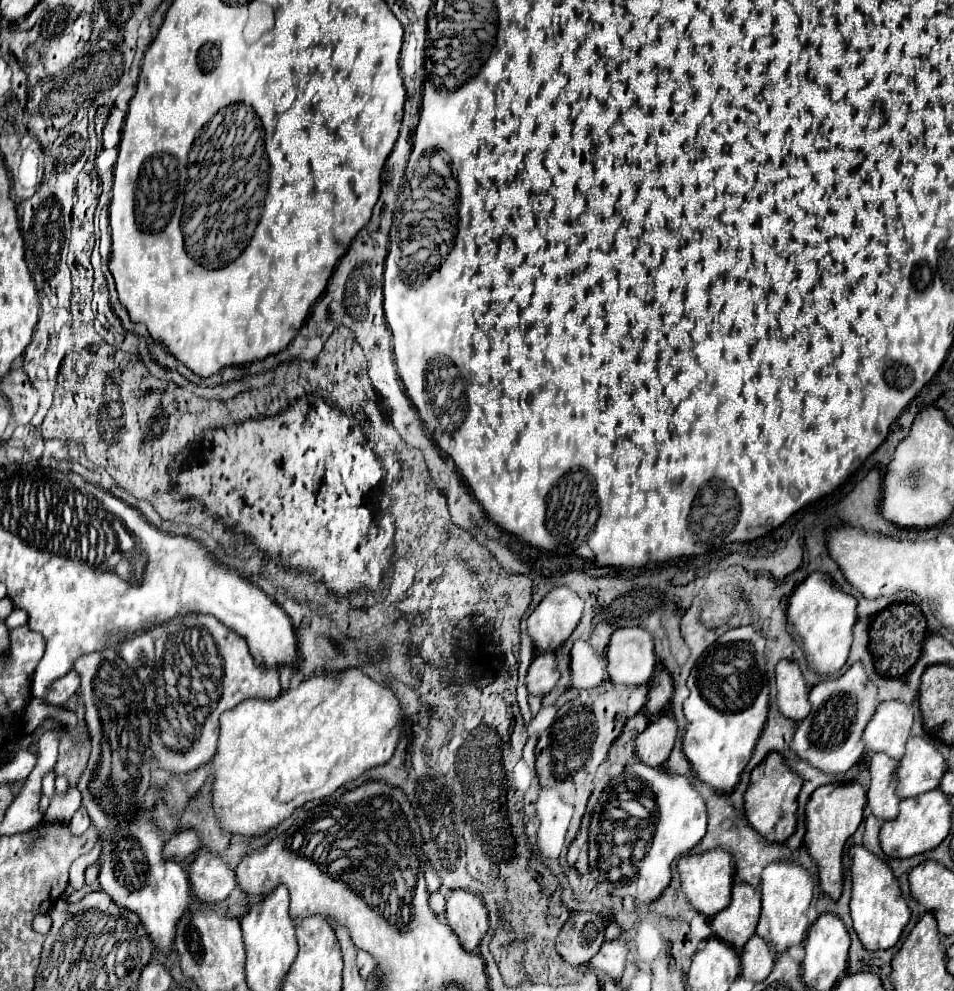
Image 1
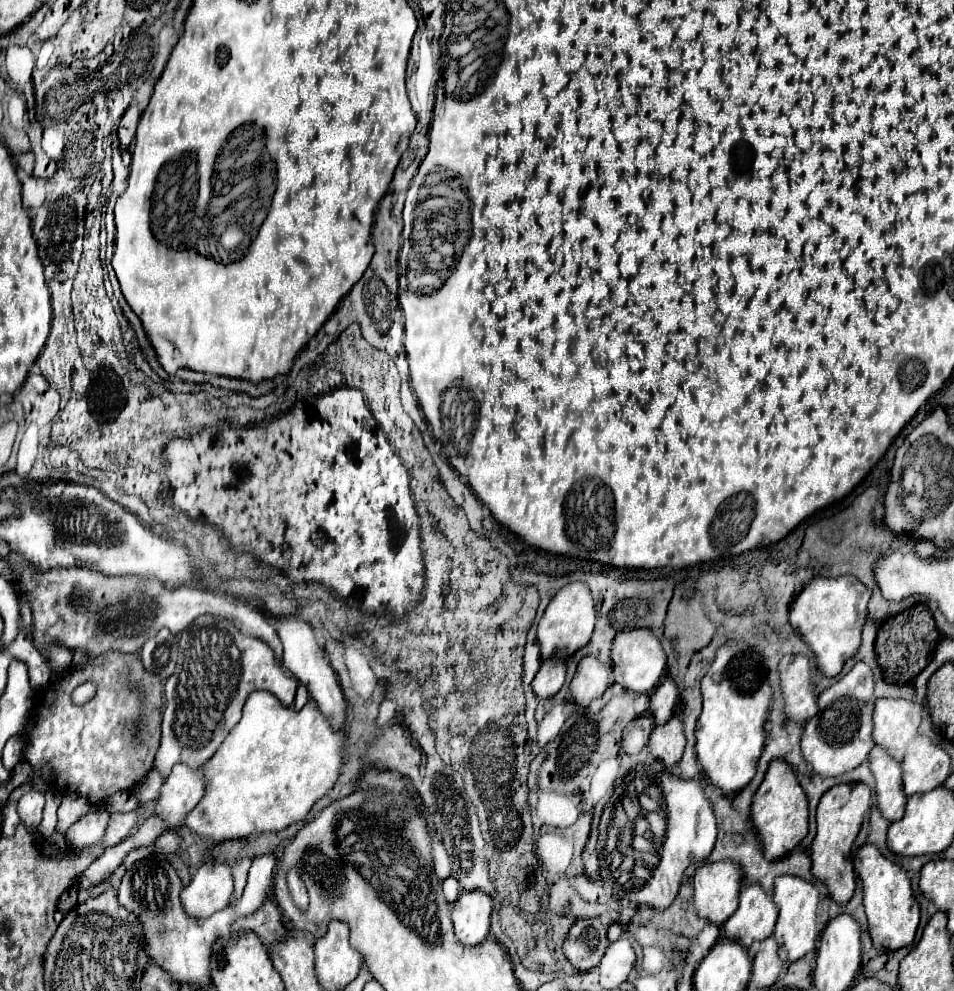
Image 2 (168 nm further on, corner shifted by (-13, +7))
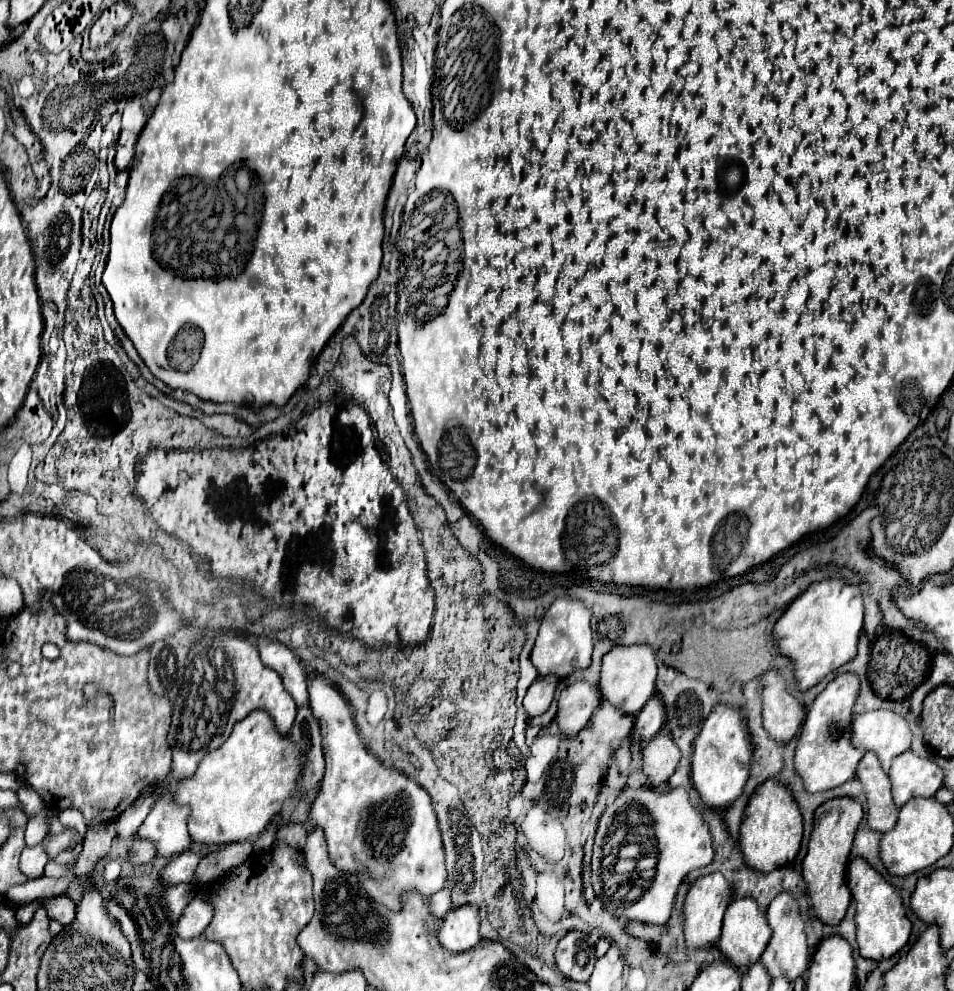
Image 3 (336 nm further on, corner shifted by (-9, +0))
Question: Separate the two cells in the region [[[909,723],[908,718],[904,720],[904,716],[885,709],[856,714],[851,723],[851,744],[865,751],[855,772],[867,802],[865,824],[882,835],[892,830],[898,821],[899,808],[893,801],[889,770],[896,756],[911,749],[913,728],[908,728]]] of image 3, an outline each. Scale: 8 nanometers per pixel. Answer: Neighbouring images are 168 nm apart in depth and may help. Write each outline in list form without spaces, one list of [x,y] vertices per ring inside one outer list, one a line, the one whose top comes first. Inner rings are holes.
[[[879,709],[856,714],[851,723],[851,744],[860,750],[873,752],[880,761],[882,770],[889,773],[892,760],[911,749],[913,728],[908,728],[909,723],[908,718],[904,720],[904,716],[892,710]]]
[[[865,751],[856,767],[855,777],[860,781],[867,802],[865,824],[870,830],[885,832],[896,826],[899,808],[893,801],[889,773],[882,770],[873,752]]]

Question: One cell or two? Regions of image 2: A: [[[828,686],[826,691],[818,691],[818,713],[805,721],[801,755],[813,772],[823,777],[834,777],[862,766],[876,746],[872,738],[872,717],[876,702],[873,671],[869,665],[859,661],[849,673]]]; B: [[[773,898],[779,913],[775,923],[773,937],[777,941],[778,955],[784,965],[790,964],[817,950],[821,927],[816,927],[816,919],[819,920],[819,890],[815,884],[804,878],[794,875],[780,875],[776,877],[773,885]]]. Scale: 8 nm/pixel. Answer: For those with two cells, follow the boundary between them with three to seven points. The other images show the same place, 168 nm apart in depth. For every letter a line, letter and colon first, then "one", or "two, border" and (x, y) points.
A: one
B: one

